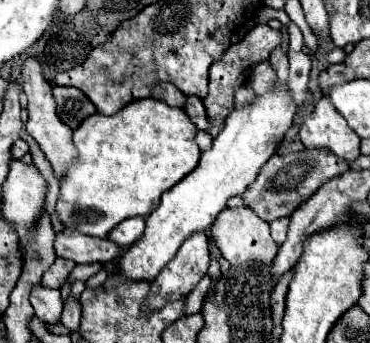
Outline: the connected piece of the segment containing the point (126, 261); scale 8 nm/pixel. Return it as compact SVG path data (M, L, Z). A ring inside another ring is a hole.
M279 79L273 81L273 87L267 93L255 95L251 103L235 105L225 119L225 127L213 139L211 149L201 153L199 165L175 187L163 193L159 207L147 215L143 237L121 255L119 267L125 277L133 281L153 281L191 233L207 229L225 209L229 197L243 195L245 189L255 181L259 169L277 151L277 145L293 123L295 111L297 105L293 101L289 83L281 83Z

